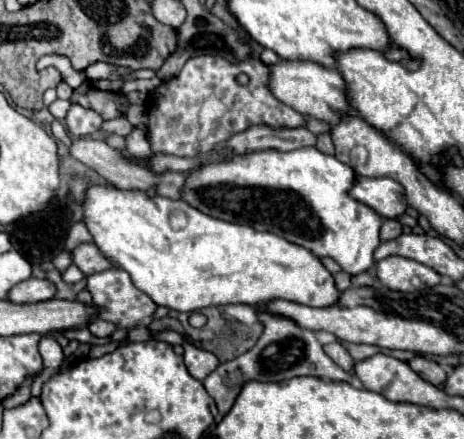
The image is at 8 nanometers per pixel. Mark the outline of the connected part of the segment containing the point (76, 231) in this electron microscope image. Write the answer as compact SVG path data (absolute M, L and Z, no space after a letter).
M80 219L80 221L76 221L76 223L70 227L70 233L68 233L68 239L66 239L66 243L64 243L64 249L74 249L76 245L88 243L88 241L92 241L92 235L88 233L88 229L86 229L86 225L84 225L84 219Z

